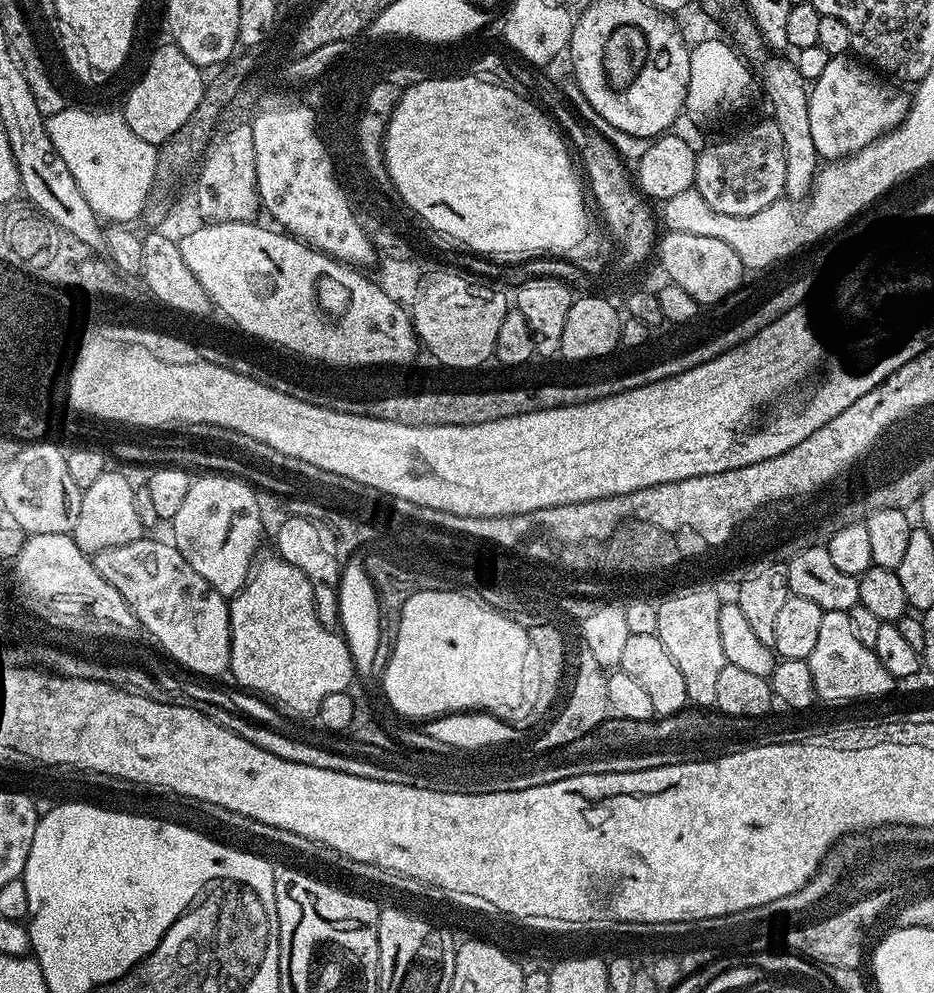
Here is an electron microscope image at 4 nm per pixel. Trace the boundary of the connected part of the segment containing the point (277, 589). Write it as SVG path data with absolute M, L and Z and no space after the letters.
M278 554L261 555L253 563L251 572L241 590L231 597L228 605L230 618L230 658L228 666L230 676L237 680L241 689L259 694L269 701L275 702L281 709L293 712L296 716L315 717L322 701L329 694L347 692L353 686L352 678L357 675L352 664L347 642L340 632L331 632L318 622L318 614L314 610L314 590L310 586L310 578L298 570L298 566L290 566Z

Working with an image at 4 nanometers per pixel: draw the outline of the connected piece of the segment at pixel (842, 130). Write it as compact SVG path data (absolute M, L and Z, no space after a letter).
M851 55L831 57L826 70L822 70L822 78L814 81L808 93L810 134L821 158L834 161L851 156L897 128L910 103L909 93L899 87L903 88Z

